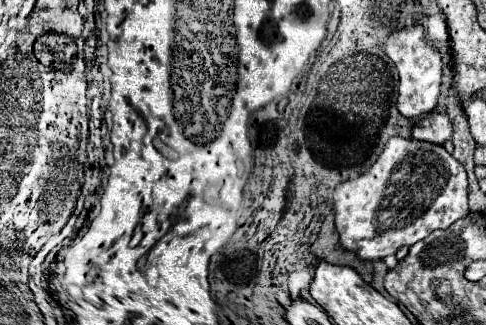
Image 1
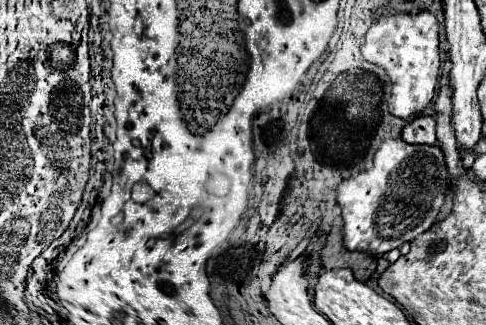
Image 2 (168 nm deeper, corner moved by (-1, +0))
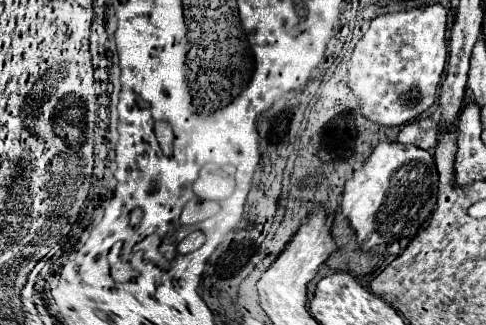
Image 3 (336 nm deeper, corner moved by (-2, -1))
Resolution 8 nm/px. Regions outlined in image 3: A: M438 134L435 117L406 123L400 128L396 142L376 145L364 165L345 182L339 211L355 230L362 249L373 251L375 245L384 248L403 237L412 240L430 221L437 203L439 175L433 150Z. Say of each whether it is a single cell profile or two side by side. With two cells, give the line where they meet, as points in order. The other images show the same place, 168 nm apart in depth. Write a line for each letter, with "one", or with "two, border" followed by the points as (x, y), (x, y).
A: two, border (396, 142), (414, 144), (420, 148), (432, 151)

